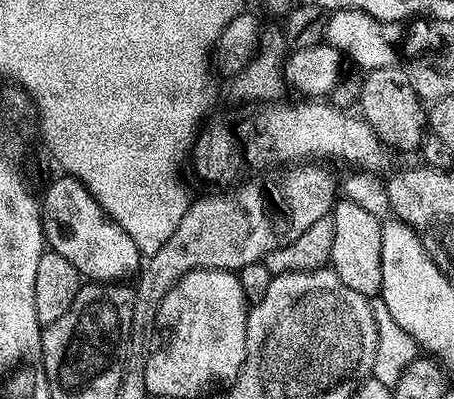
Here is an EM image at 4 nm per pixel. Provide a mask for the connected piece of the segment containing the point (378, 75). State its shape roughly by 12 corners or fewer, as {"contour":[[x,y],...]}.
{"contour":[[403,66],[370,69],[357,108],[384,145],[418,149],[429,124]]}

